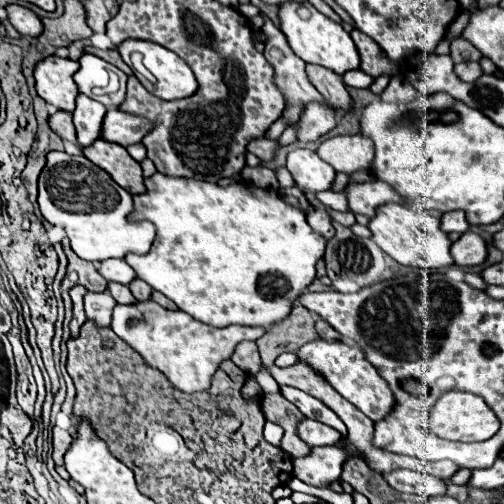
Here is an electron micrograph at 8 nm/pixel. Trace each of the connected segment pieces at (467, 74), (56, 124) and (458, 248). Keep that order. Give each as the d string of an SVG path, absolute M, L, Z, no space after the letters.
M462 62L462 64L456 64L454 72L464 82L474 82L474 80L478 80L482 76L482 68L480 68L478 62Z
M56 112L50 116L50 128L64 140L72 142L72 144L78 144L76 140L76 130L74 130L74 124L72 124L72 114L68 112Z
M474 232L462 234L460 240L452 244L452 258L456 260L458 266L480 266L484 264L486 256L488 256L486 242Z

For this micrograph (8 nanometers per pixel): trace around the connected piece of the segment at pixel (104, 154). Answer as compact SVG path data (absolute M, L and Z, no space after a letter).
M98 140L92 144L92 148L84 148L84 156L106 170L116 184L120 184L124 190L128 190L132 196L144 194L144 178L140 164L126 152L124 146L112 144L106 140Z

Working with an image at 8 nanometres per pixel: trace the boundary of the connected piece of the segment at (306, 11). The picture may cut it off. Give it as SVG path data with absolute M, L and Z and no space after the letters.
M296 2L282 4L280 6L280 22L282 22L280 28L282 28L290 48L306 64L324 66L340 76L348 70L360 68L360 56L358 56L358 50L356 50L350 34L340 24L322 16L312 4L296 4Z

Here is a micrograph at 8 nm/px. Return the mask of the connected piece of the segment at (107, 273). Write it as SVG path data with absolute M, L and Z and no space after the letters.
M104 260L100 262L100 274L110 280L128 286L132 280L136 280L136 272L124 262L124 260Z

